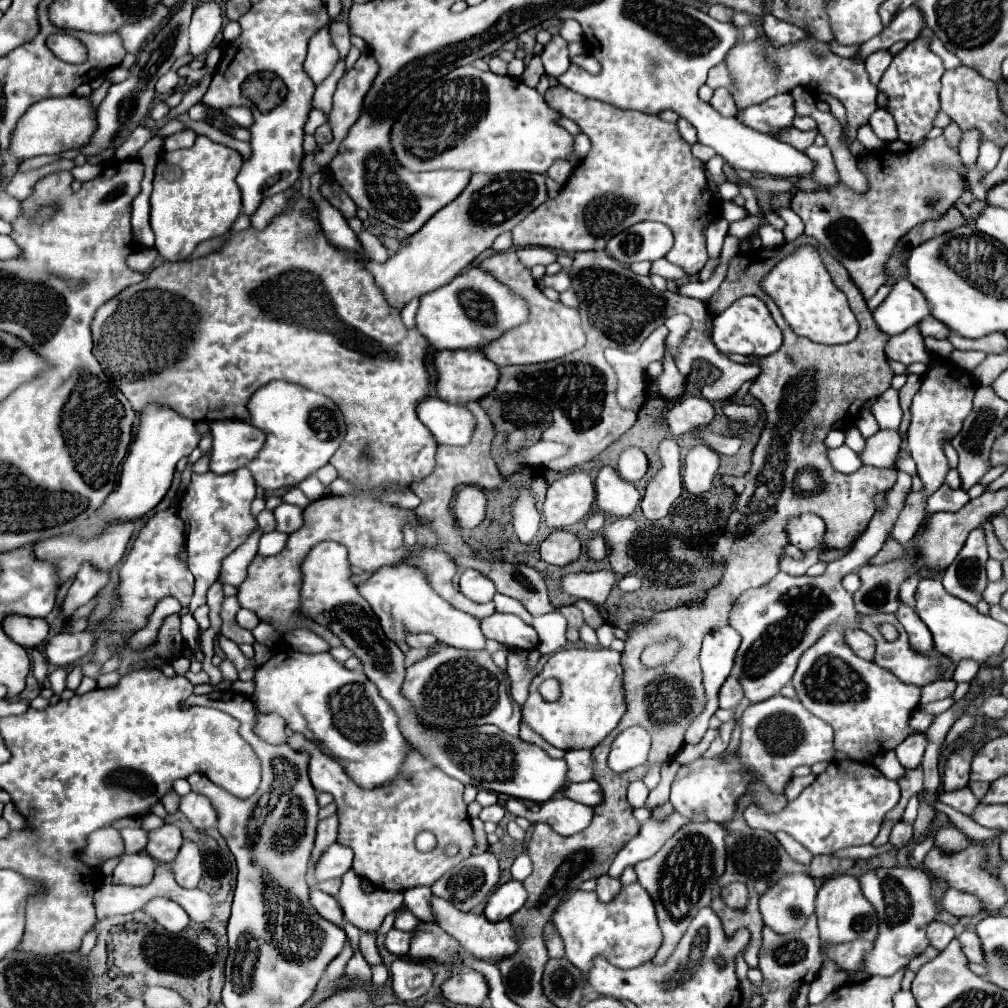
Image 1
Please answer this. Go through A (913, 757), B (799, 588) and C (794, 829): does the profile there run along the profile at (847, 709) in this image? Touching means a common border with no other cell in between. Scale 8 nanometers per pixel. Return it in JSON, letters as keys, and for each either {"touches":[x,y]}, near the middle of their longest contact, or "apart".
{"A":{"touches":[904,739]},"B":{"touches":[813,643]},"C":{"touches":[858,760]}}

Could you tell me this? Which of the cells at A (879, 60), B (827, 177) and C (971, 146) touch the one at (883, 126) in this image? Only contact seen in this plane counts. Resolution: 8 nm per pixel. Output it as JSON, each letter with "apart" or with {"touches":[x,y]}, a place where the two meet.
{"A":"apart","B":"apart","C":"apart"}

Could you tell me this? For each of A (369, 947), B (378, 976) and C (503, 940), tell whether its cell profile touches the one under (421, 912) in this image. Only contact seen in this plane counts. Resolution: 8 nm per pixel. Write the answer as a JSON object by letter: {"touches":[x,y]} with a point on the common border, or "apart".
{"A":"apart","B":"apart","C":{"touches":[432,910]}}

